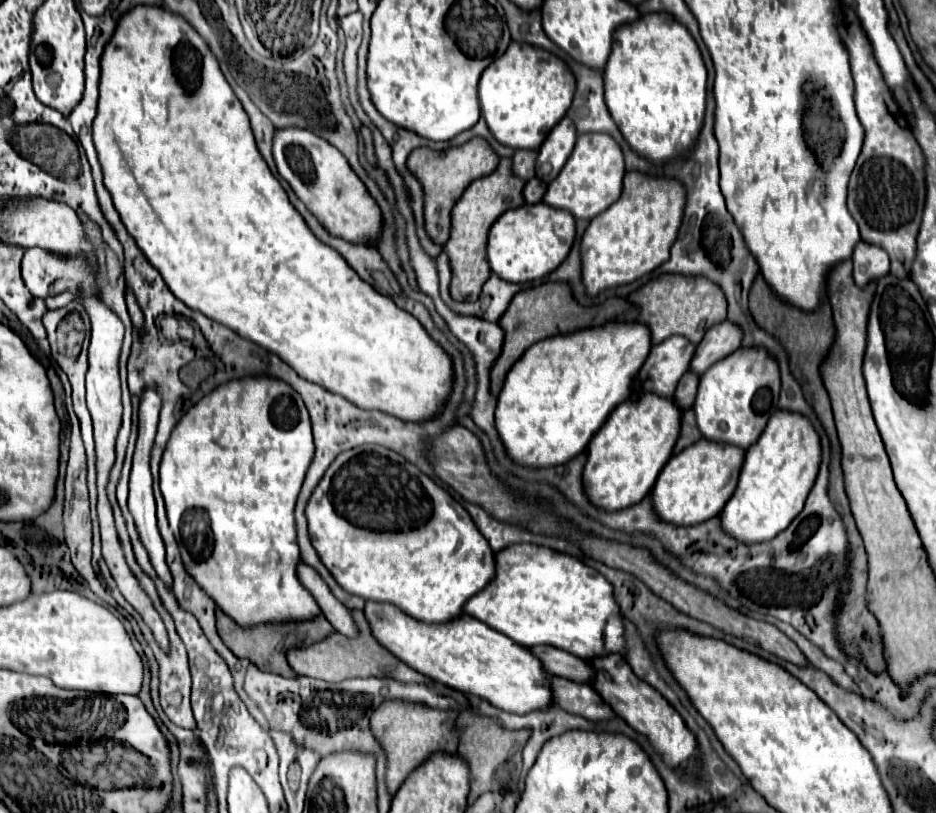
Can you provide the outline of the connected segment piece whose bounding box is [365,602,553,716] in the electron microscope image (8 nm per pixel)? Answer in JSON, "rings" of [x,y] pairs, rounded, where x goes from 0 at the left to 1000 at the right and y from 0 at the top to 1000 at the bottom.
{"rings":[[[403,740],[390,743],[390,758],[403,790],[465,839],[512,856],[529,871],[554,881],[569,873],[587,873],[591,866],[589,829],[582,827],[578,812],[563,795],[540,785],[540,780],[518,770],[510,760],[495,758],[478,768],[454,768],[428,755],[422,745]]]}

